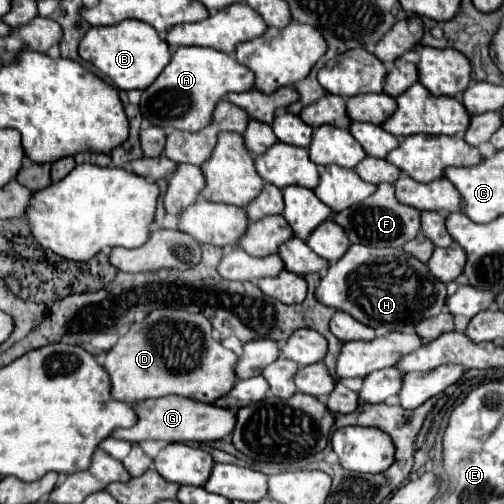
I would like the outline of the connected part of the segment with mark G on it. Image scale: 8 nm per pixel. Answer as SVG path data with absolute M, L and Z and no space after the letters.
M167 395L159 399L147 399L135 405L135 411L139 415L137 425L129 429L117 429L113 433L115 439L125 439L131 443L141 443L147 439L159 439L167 443L205 443L205 441L217 441L233 433L237 417L231 409L223 409L217 405L209 405L203 401L195 401L189 397L179 395Z

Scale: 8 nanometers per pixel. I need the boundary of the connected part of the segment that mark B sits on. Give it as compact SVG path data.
M131 19L111 27L91 27L81 39L79 55L83 61L95 65L101 73L105 73L117 85L117 89L123 91L147 89L171 59L167 41L161 39L151 25Z

